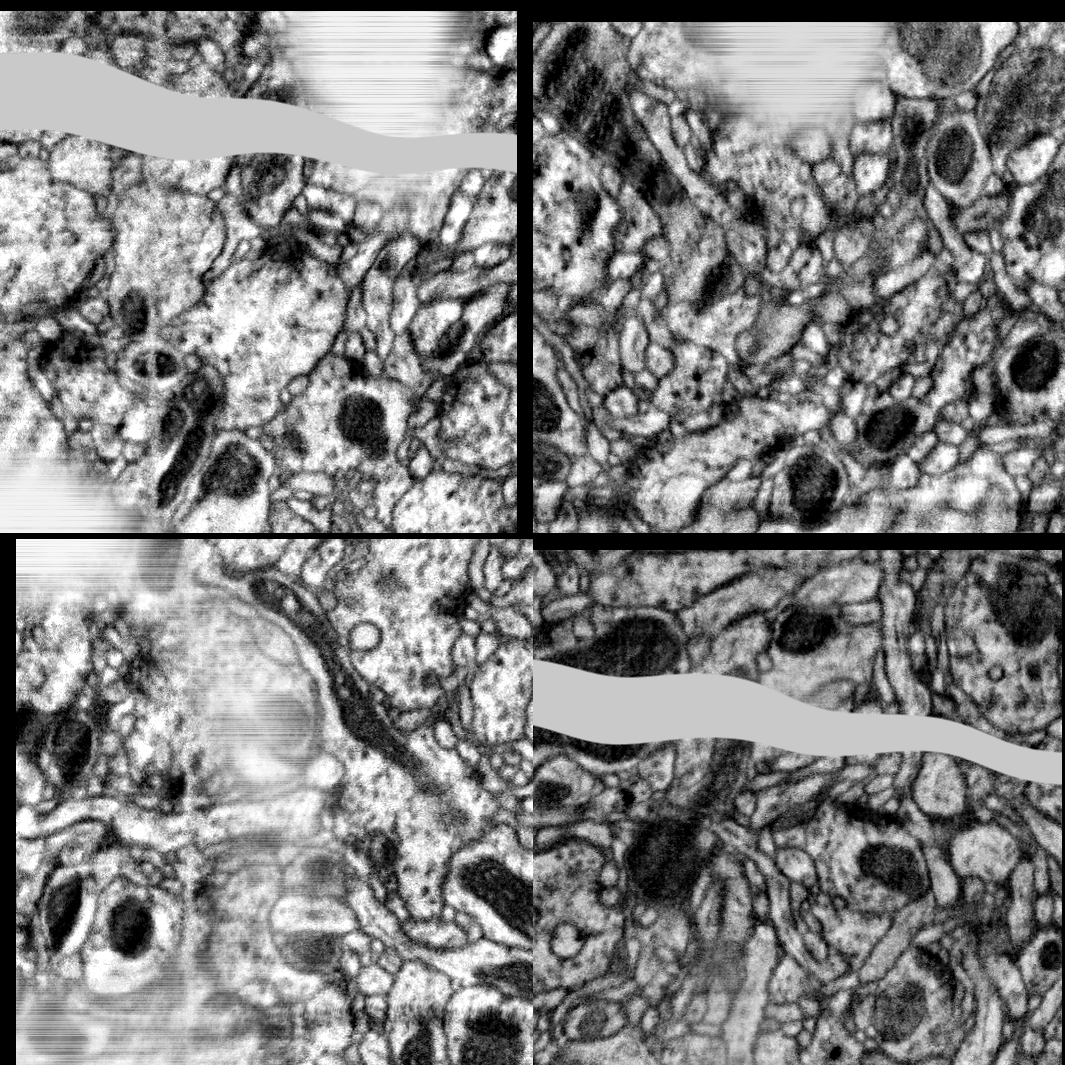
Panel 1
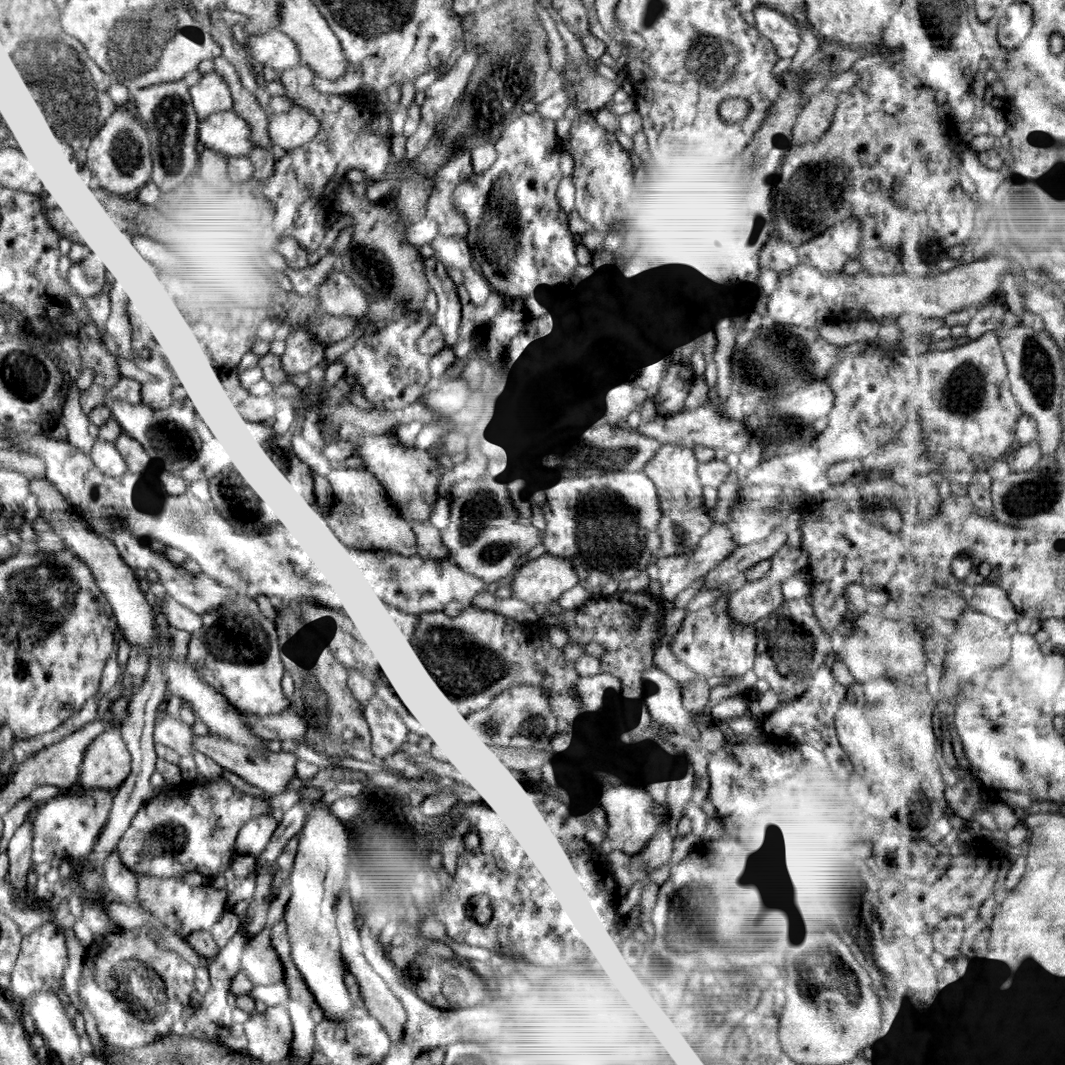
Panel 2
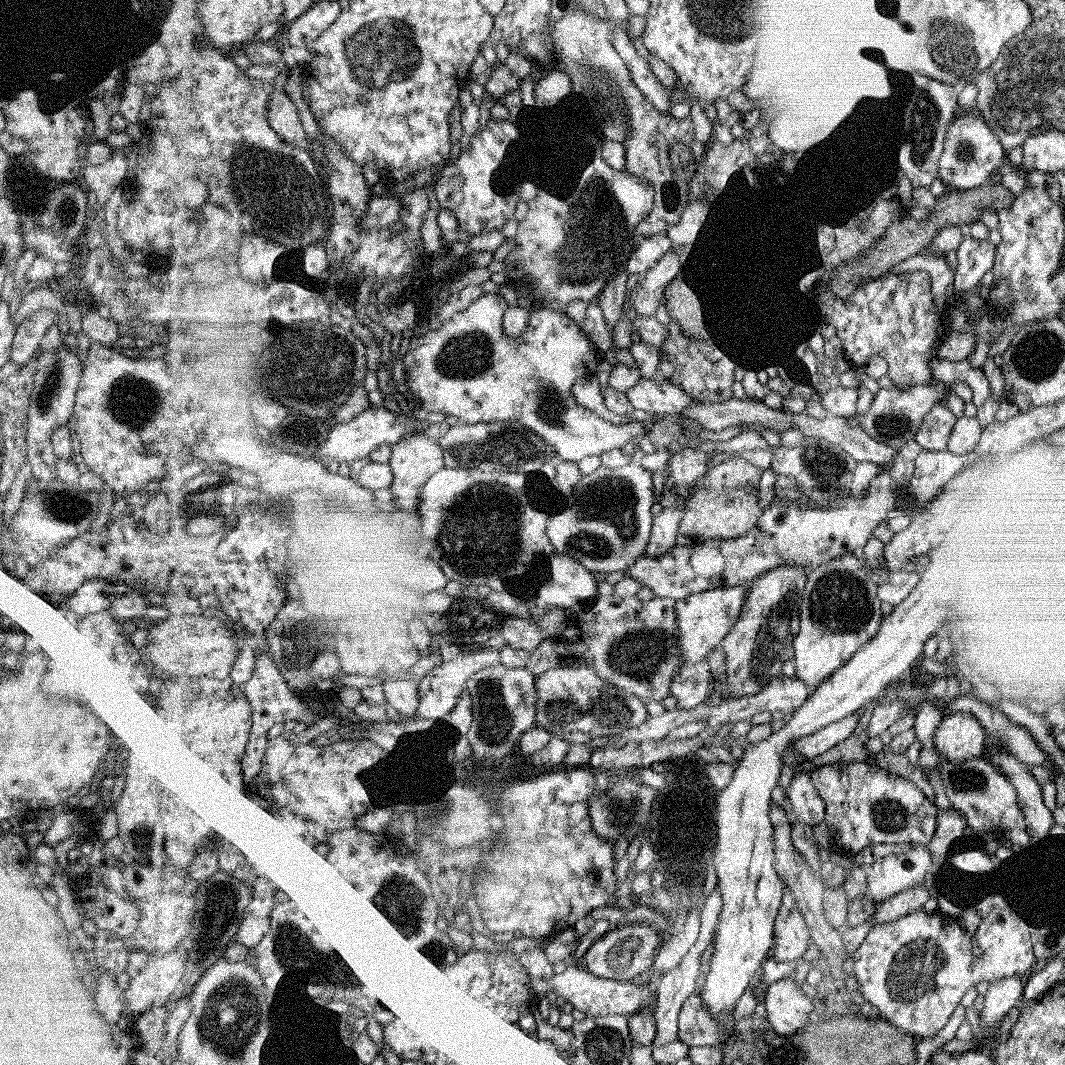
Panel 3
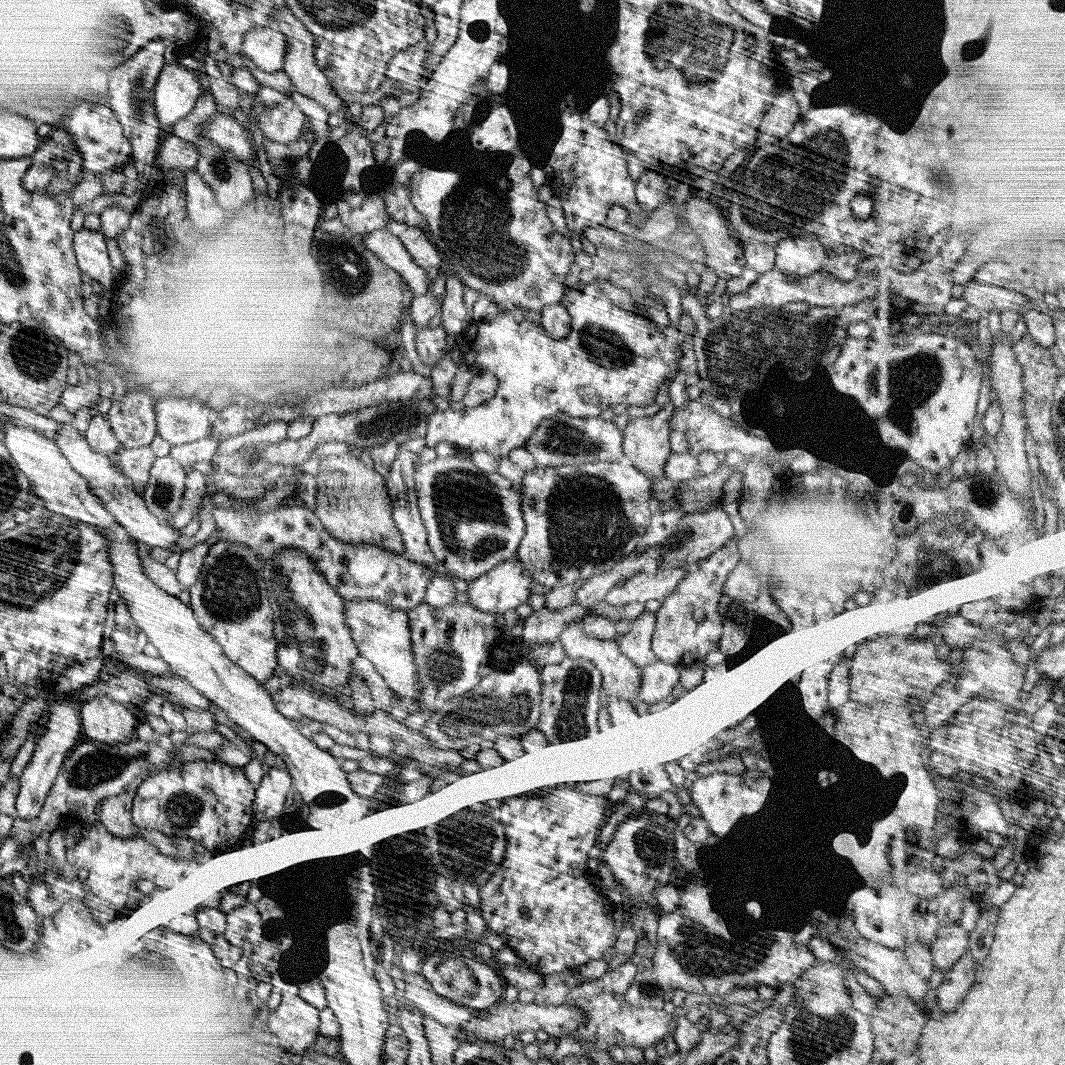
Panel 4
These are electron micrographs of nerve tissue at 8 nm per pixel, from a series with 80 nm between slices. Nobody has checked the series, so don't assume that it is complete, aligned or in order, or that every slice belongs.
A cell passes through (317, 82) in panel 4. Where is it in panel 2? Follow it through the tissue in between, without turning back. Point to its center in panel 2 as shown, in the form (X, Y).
(319, 46)

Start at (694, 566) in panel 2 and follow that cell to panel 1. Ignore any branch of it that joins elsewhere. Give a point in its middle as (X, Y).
(373, 1051)

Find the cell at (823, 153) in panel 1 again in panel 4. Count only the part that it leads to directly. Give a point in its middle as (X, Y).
(284, 123)

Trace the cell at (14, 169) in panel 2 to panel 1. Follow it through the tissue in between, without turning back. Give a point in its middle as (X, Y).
(1028, 163)

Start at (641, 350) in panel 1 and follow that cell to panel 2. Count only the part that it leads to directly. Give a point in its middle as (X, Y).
(449, 308)

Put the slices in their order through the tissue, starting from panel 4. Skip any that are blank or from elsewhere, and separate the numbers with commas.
4, 3, 2, 1

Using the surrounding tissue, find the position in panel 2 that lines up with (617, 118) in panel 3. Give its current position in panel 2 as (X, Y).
(484, 116)

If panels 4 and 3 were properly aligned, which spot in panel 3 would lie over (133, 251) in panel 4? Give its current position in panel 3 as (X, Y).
(933, 259)

